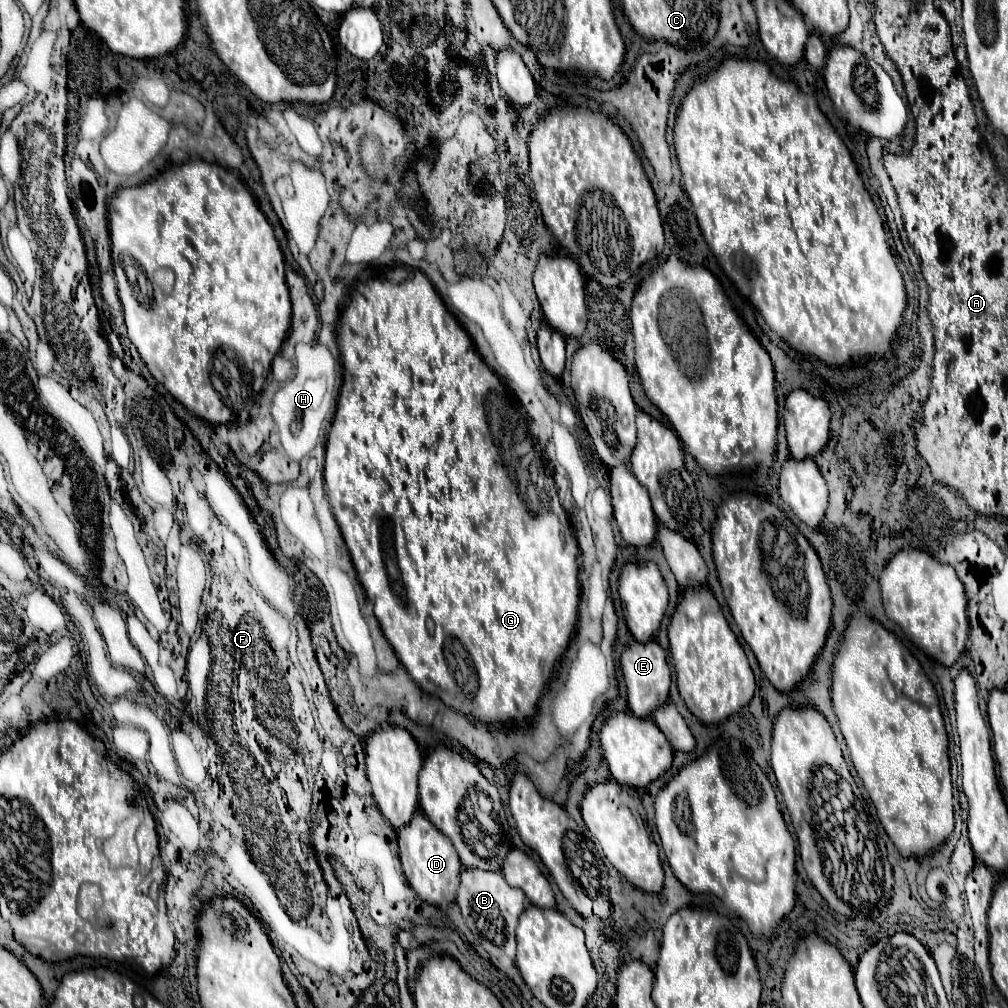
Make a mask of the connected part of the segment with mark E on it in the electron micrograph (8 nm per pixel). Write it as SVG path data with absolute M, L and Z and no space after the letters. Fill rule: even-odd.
M649 640L647 644L635 642L635 644L627 646L621 656L621 672L623 672L625 684L627 684L629 710L637 718L649 718L653 714L653 710L657 710L657 706L663 706L667 702L669 684L671 684L671 670L667 666L663 648L655 640Z

